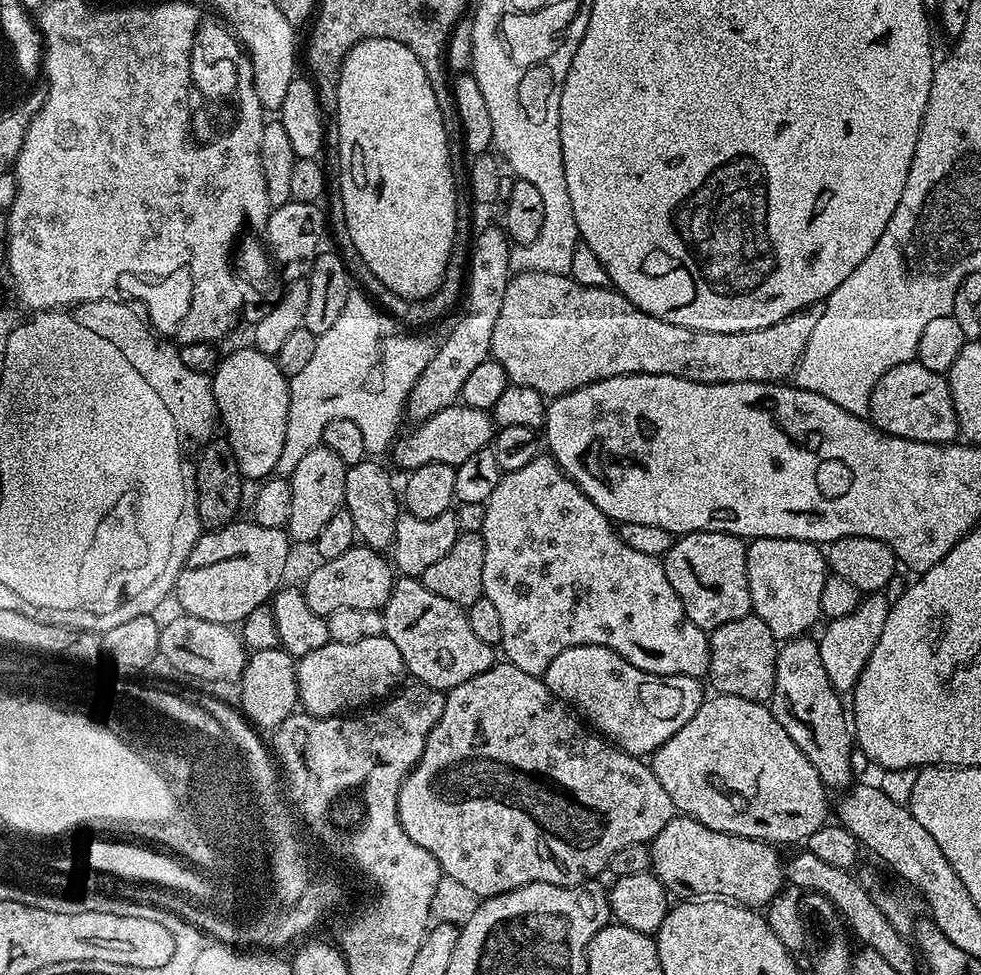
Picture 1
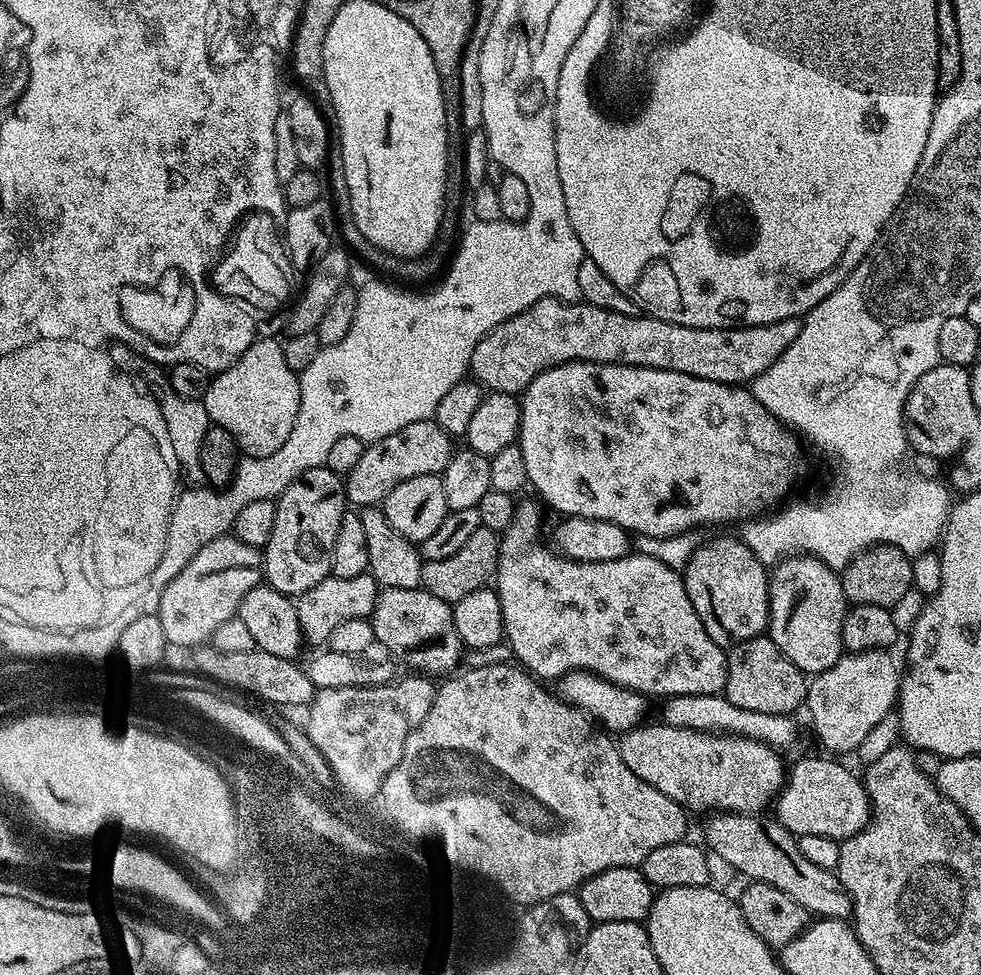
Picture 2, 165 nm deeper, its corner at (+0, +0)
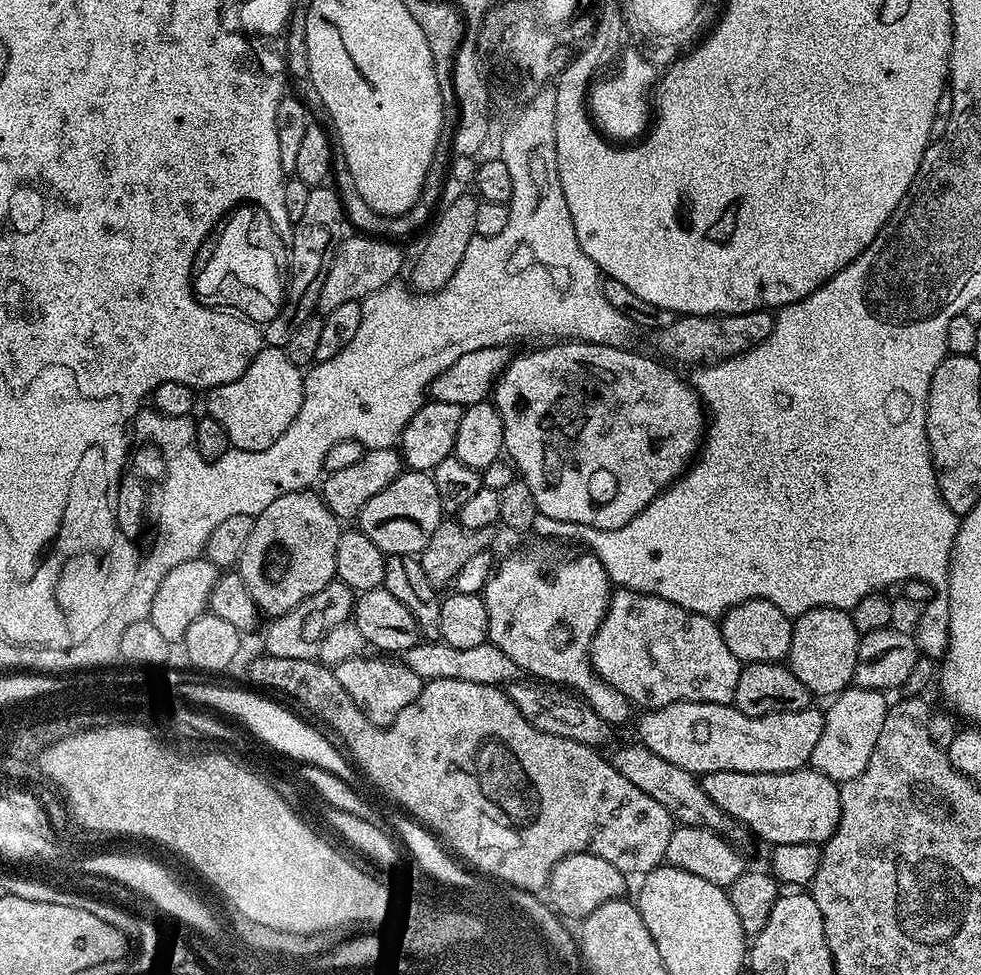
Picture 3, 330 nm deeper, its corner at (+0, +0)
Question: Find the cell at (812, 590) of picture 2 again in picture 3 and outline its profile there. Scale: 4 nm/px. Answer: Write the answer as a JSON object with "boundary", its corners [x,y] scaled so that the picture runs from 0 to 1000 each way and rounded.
{"boundary":[[[831,624],[810,633],[807,657],[801,674],[802,684],[822,704],[829,715],[851,715],[871,698],[871,683],[875,679],[878,649],[869,637],[867,627],[859,624]]]}

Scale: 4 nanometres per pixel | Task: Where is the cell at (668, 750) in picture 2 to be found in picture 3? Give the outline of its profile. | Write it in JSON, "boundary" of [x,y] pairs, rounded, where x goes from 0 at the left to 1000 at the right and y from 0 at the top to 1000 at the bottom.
{"boundary":[[[523,699],[517,703],[519,716],[528,724],[532,736],[543,743],[548,749],[557,753],[565,753],[569,757],[581,757],[585,761],[593,761],[604,765],[616,765],[626,751],[625,744],[618,742],[610,732],[606,732],[603,725],[588,711],[576,708],[571,704],[564,704],[558,699]]]}

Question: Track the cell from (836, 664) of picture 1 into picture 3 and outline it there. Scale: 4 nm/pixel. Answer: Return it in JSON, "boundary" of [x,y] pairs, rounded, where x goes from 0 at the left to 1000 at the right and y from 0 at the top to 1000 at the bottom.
{"boundary":[[[865,704],[855,711],[840,730],[838,757],[834,757],[834,765],[830,765],[827,787],[853,802],[875,798],[875,794],[883,790],[887,773],[891,773],[895,753],[899,753],[899,741],[903,741],[907,725],[905,717],[902,711],[872,704]]]}

